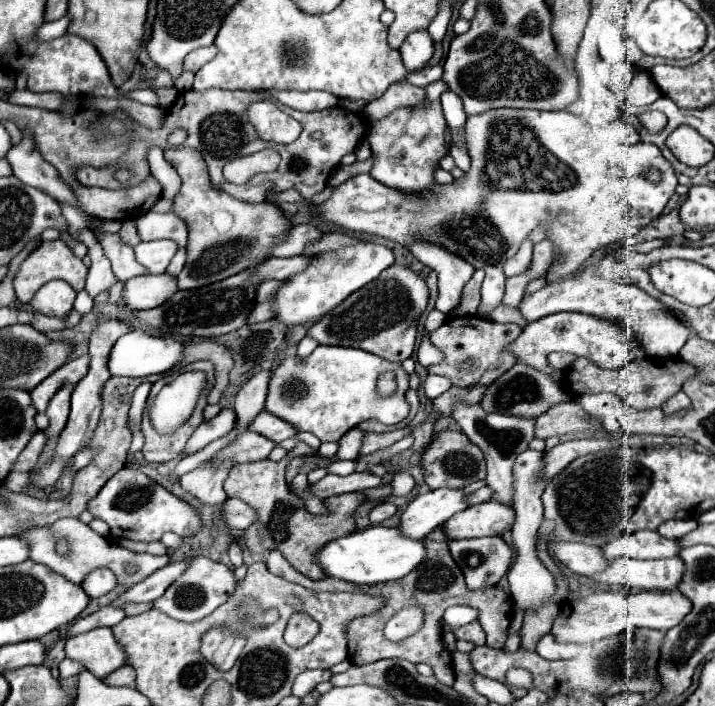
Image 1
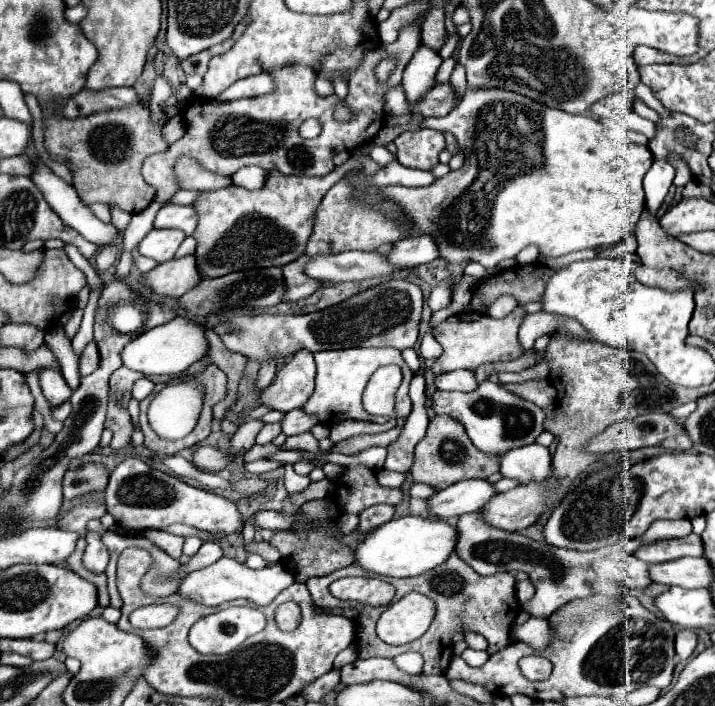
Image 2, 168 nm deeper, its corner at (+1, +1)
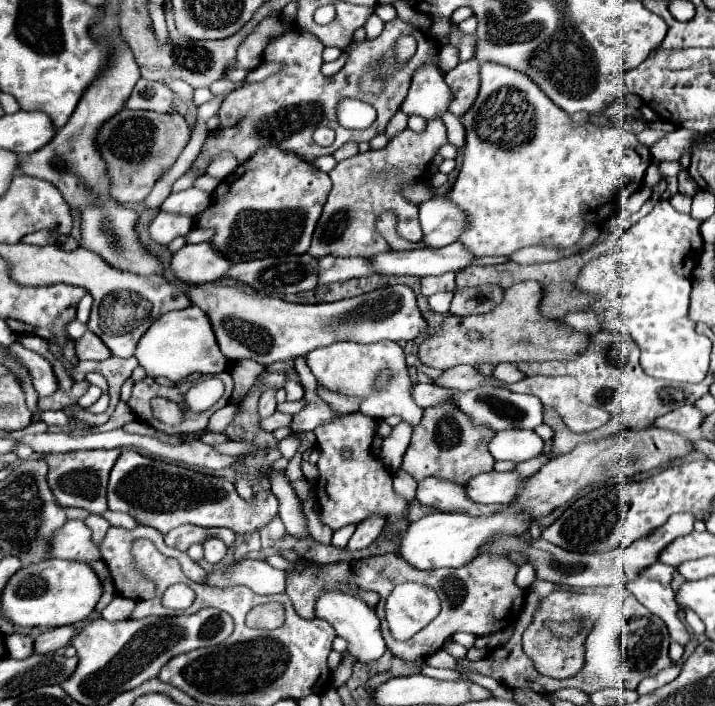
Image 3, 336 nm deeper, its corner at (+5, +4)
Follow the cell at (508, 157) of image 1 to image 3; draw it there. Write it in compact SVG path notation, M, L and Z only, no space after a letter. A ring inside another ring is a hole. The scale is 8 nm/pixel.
M496 63L480 65L480 91L460 121L466 129L466 151L462 169L446 197L468 217L460 243L474 257L510 255L532 245L552 249L578 245L584 229L604 225L618 211L616 197L626 185L634 185L634 191L642 185L644 173L652 163L648 147L640 145L634 133L616 125L576 125L526 75Z

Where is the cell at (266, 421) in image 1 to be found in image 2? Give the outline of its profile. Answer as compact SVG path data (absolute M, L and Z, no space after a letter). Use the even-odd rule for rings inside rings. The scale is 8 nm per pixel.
M292 410L282 420L282 432L286 436L294 436L294 434L302 434L302 432L312 430L316 424L318 424L316 416L308 414L304 410Z

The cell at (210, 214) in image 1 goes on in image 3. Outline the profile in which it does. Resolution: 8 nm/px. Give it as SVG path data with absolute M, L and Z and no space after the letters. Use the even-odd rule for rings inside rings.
M264 147L260 149L252 159L248 159L246 163L242 163L230 177L226 177L222 181L222 185L216 187L216 191L212 193L212 201L208 205L206 211L202 211L196 219L196 227L202 227L202 229L214 229L214 237L210 239L212 245L216 247L216 251L220 251L226 259L230 259L232 263L242 263L242 261L252 261L252 259L264 259L264 257L278 257L278 255L304 255L310 247L310 239L312 239L312 233L314 233L314 227L316 227L316 221L320 219L322 215L322 207L326 203L326 197L330 193L330 179L324 171L316 169L314 165L310 163L304 163L300 161L296 155L288 155L286 151L278 149L278 147Z

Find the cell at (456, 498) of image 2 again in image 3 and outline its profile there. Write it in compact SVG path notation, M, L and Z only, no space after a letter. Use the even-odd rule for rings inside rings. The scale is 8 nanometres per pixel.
M516 471L480 473L472 477L464 489L474 503L510 503L520 491L524 479Z

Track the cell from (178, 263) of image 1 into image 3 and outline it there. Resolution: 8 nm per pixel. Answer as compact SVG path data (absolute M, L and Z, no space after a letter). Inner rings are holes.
M194 227L188 235L186 235L186 243L204 243L212 237L212 231L206 231L206 229L198 229Z

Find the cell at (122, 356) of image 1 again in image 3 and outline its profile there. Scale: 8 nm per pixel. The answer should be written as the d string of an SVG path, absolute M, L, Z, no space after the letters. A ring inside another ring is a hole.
M190 305L180 311L170 311L156 319L150 329L140 337L134 357L144 367L148 377L168 377L170 381L180 381L190 373L216 375L226 369L228 359L220 353L214 339L212 325L202 309Z

